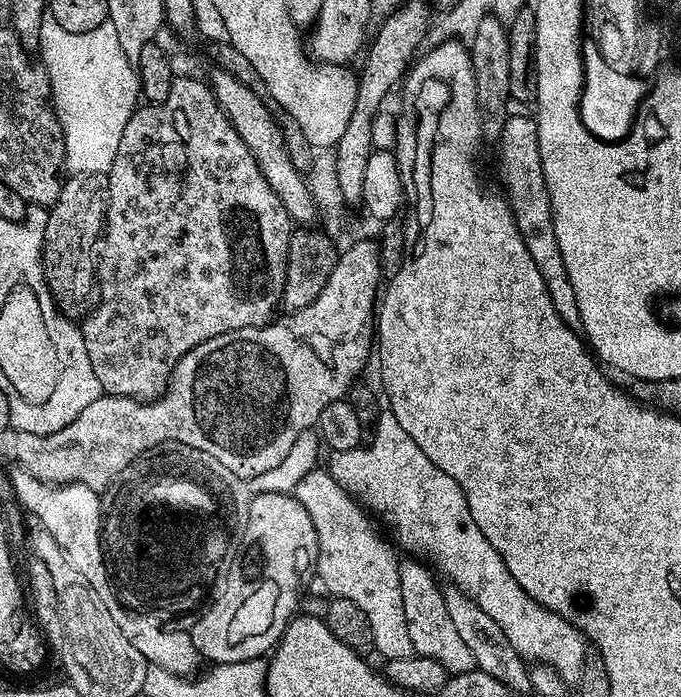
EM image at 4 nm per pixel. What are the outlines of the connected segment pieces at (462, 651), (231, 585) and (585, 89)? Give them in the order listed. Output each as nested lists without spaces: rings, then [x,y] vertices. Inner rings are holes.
[[[406,556],[399,564],[399,585],[401,587],[402,606],[405,607],[407,630],[413,653],[438,662],[450,674],[466,673],[476,668],[473,652],[459,637],[450,614],[446,611],[443,589],[437,586],[431,572],[419,559]]]
[[[264,492],[261,496],[253,495],[249,499],[248,516],[244,519],[244,527],[238,533],[234,551],[223,569],[222,579],[211,593],[212,601],[210,596],[207,601],[208,609],[206,604],[203,611],[199,613],[201,616],[197,618],[196,625],[191,625],[190,628],[192,641],[201,657],[205,661],[212,660],[208,662],[213,665],[233,664],[267,657],[280,643],[280,635],[288,629],[288,623],[297,615],[298,605],[302,600],[300,579],[304,576],[304,552],[315,554],[319,550],[314,522],[310,522],[310,514],[306,514],[304,507],[296,501],[295,495],[288,493],[287,496],[284,492]]]
[[[583,31],[576,35],[576,56],[580,56],[580,92],[576,92],[576,128],[584,128],[584,132],[576,132],[576,128],[568,128],[568,132],[574,134],[600,134],[606,136],[606,142],[614,142],[617,137],[617,129],[626,131],[626,126],[632,118],[634,104],[640,96],[640,90],[644,92],[644,74],[624,75],[621,71],[612,71],[609,62],[602,58],[600,50],[594,46],[586,46],[586,36]]]

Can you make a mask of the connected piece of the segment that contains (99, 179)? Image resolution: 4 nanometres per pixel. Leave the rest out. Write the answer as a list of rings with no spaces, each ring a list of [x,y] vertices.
[[[103,172],[69,175],[61,183],[58,198],[47,209],[48,221],[44,227],[42,250],[44,281],[56,309],[73,322],[79,321],[89,311],[90,301],[98,288],[98,276],[94,271],[94,249],[101,239],[104,214],[107,211],[108,177]]]

